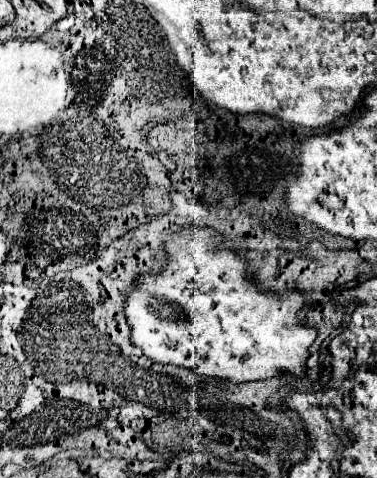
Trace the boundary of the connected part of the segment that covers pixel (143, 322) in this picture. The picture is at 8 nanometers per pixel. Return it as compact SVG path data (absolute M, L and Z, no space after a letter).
M185 227L183 231L175 233L169 237L167 241L167 251L169 251L169 261L167 261L167 267L161 269L159 273L149 273L149 275L141 275L139 279L139 285L127 295L125 299L125 315L127 315L127 321L129 325L133 327L133 343L137 347L143 349L143 353L147 357L151 357L153 361L157 363L171 363L171 365L181 365L181 367L187 367L191 369L193 373L197 375L209 375L209 377L219 377L219 379L229 379L233 383L243 383L243 381L257 381L257 379L269 379L269 377L277 377L279 373L295 373L297 377L303 377L305 375L305 359L309 357L309 345L315 341L315 329L309 329L305 327L299 317L297 317L297 311L303 307L303 295L301 291L293 291L287 299L279 299L279 297L267 297L265 289L255 285L253 281L247 279L247 273L245 273L245 265L247 261L243 257L237 257L235 251L229 251L229 249L221 249L221 235L215 233L213 229L197 229L197 227Z

